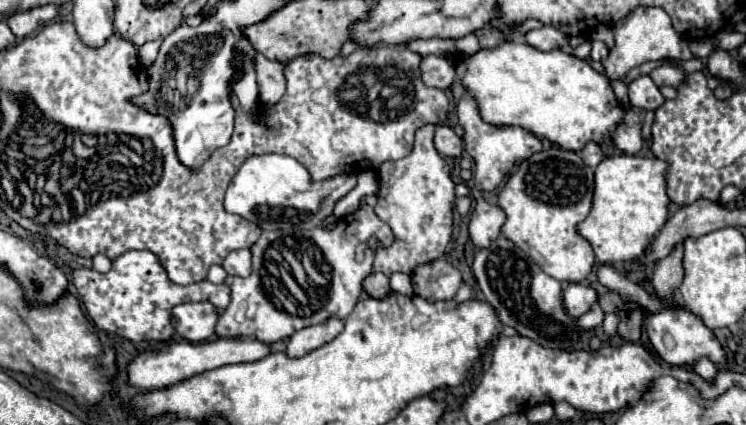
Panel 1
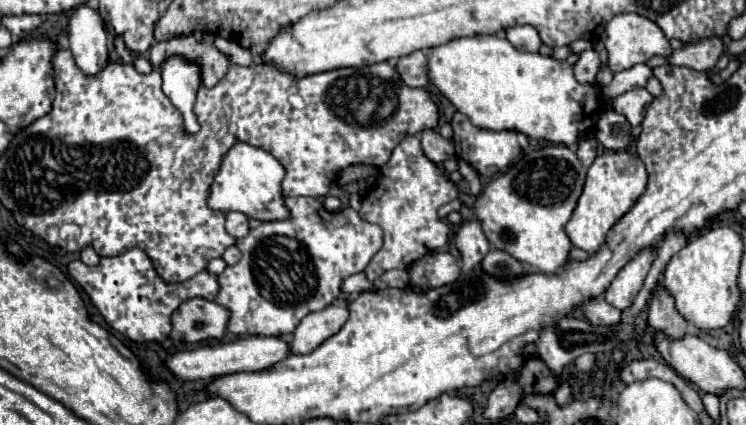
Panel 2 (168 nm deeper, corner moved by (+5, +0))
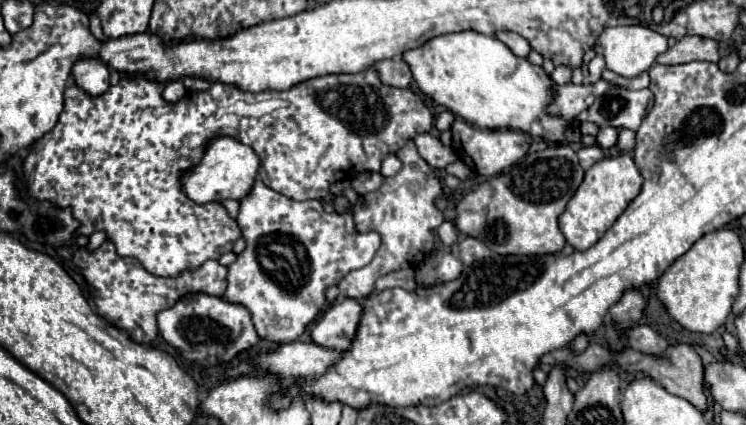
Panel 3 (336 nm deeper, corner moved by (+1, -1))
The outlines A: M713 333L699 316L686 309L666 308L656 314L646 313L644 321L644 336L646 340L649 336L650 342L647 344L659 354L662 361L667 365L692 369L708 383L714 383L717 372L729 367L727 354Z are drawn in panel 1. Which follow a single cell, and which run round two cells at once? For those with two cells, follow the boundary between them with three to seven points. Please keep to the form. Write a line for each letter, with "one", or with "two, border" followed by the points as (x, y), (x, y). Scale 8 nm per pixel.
A: two, border (692, 368), (700, 359), (706, 357), (718, 370)

